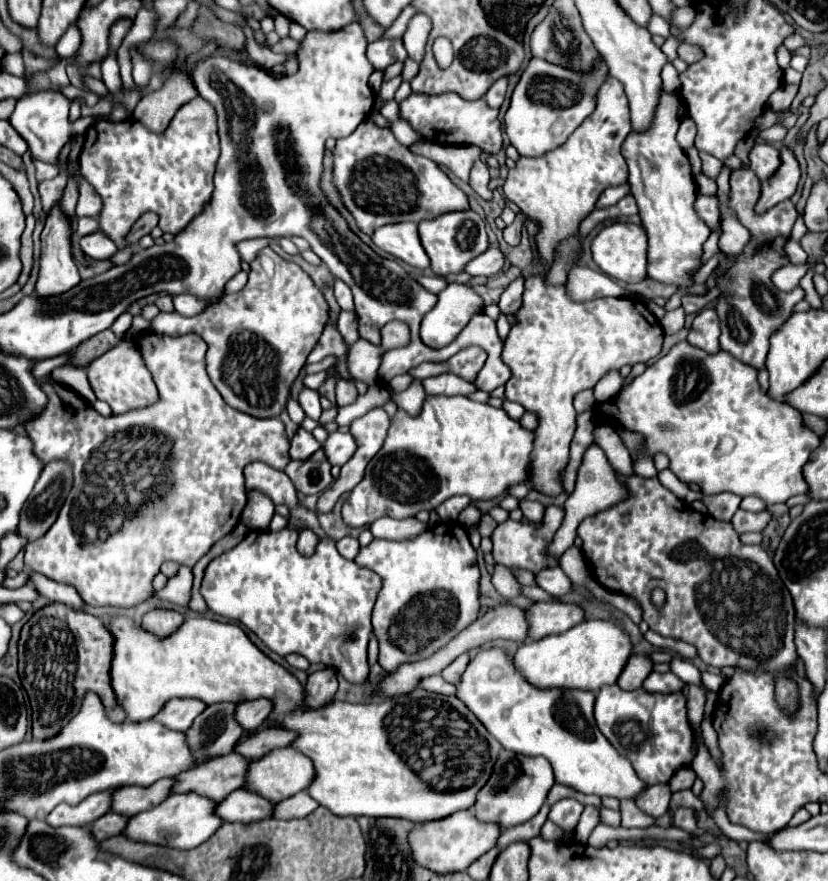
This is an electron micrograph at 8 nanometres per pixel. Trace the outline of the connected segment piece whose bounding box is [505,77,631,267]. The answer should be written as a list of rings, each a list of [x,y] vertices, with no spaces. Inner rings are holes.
[[[607,79],[597,95],[597,109],[575,133],[555,151],[543,157],[521,157],[505,181],[505,195],[529,219],[537,221],[537,251],[545,265],[553,265],[557,245],[579,233],[581,221],[595,209],[599,195],[613,185],[627,181],[627,163],[621,155],[621,145],[631,133],[629,103],[623,85],[617,79]]]

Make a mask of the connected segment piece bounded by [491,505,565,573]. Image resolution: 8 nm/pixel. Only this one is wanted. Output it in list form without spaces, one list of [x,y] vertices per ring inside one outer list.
[[[549,505],[543,517],[541,525],[533,525],[533,523],[517,523],[507,519],[505,523],[499,523],[495,527],[495,531],[491,533],[491,541],[493,541],[493,559],[505,567],[521,567],[521,569],[529,569],[531,573],[537,573],[545,567],[555,567],[557,561],[553,561],[551,557],[545,555],[545,547],[551,543],[553,533],[559,529],[561,521],[563,521],[565,509],[559,505]]]

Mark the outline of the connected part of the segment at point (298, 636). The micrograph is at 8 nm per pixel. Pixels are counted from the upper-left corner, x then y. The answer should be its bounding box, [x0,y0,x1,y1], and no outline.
[201,527,383,683]

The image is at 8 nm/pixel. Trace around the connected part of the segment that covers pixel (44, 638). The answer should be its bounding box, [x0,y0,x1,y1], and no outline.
[19,605,125,739]

